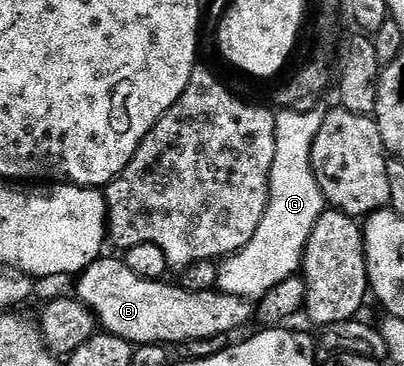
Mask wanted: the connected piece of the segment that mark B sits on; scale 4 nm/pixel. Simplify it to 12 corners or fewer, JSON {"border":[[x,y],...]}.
{"border":[[103,255],[77,300],[113,337],[174,347],[226,337],[249,300],[140,279]]}

